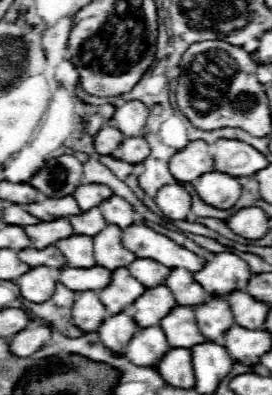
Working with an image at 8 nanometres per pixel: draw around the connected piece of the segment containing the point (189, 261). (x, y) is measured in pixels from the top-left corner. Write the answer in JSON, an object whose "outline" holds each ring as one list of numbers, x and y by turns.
{"outline":[[136,222,122,230,122,244,138,258,152,258,168,268,186,268,190,272,196,272,204,264,198,254,190,252,184,246,178,246,168,236]]}

